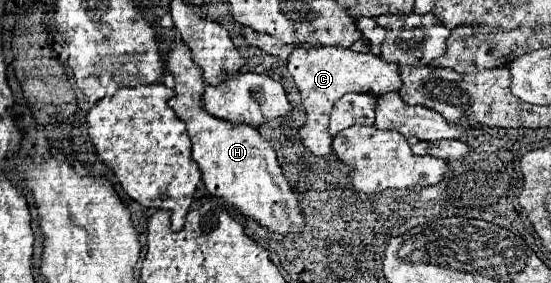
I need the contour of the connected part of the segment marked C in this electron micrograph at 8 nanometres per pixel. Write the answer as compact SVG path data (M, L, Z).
M296 47L286 63L286 69L294 83L300 89L302 105L306 109L306 121L298 129L298 135L302 139L302 145L316 157L322 157L330 161L334 155L332 151L332 135L328 133L328 115L334 107L334 103L354 91L354 93L372 93L372 95L386 95L400 89L400 77L398 77L398 65L382 61L378 55L372 53L358 53L352 49L342 47Z

